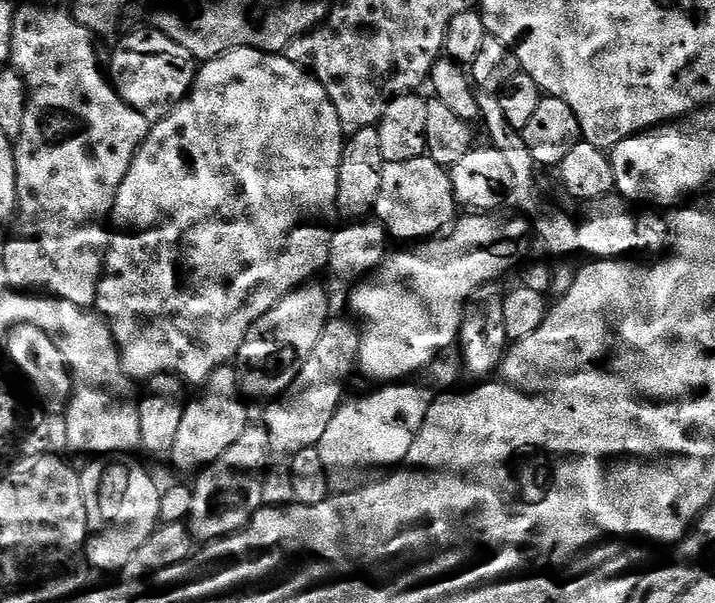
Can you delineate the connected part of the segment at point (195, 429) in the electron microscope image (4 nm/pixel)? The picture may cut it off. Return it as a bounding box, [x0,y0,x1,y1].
[170,366,250,474]

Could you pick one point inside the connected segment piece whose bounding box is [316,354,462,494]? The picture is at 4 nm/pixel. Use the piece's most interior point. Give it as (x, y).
(376, 431)

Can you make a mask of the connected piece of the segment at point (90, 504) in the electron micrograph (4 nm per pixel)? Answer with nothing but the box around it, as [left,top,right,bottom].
[80,458,161,573]

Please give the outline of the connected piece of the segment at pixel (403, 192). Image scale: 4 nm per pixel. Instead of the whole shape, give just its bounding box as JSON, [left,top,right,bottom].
[374,154,458,241]

